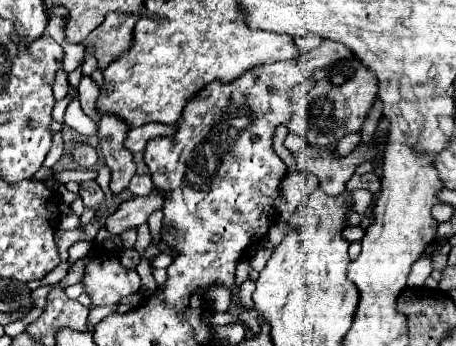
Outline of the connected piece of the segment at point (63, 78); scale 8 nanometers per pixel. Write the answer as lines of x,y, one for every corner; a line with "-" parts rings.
58,70
58,78
54,78
54,98
62,100
68,94
68,74
64,70

